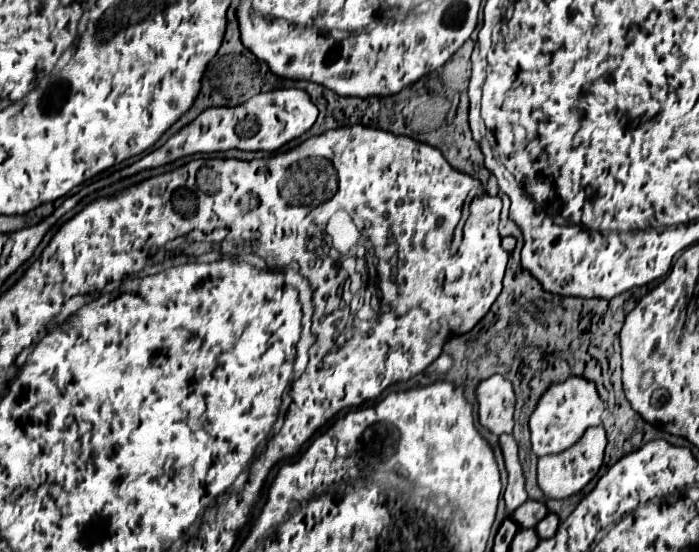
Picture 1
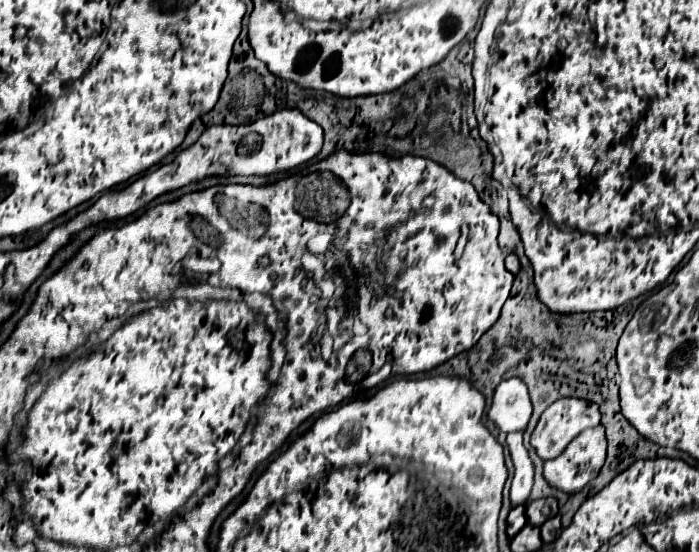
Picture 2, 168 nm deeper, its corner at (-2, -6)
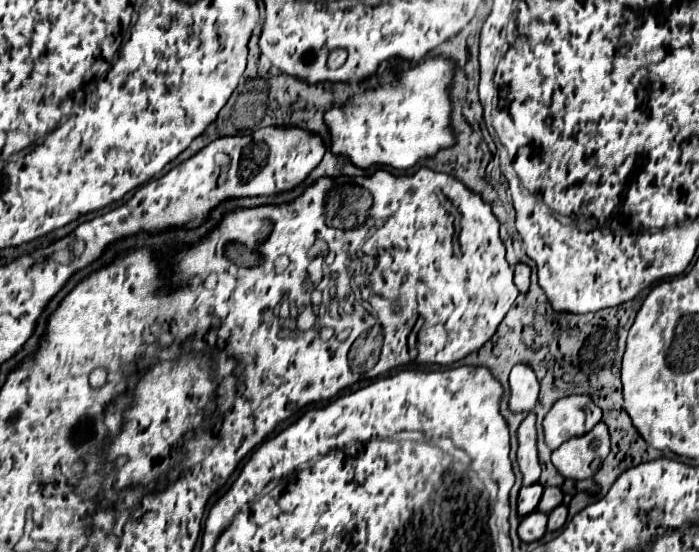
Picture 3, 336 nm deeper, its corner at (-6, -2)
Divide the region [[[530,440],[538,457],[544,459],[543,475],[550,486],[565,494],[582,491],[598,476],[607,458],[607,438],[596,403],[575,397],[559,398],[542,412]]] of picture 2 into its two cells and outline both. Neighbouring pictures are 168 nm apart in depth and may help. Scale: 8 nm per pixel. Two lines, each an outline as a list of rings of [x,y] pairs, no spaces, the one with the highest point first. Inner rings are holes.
[[[575,397],[559,398],[542,412],[536,428],[531,434],[530,442],[538,457],[551,460],[561,454],[571,441],[575,441],[576,436],[583,430],[599,425],[601,425],[601,413],[596,403]]]
[[[599,425],[583,430],[575,441],[571,441],[561,454],[543,463],[544,479],[550,486],[565,494],[582,491],[586,485],[598,476],[607,458],[607,438],[604,426]]]

